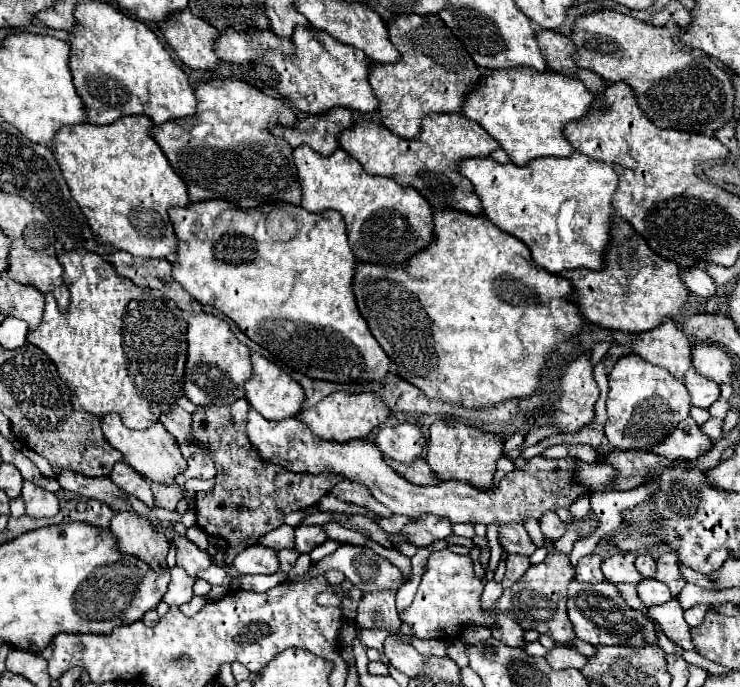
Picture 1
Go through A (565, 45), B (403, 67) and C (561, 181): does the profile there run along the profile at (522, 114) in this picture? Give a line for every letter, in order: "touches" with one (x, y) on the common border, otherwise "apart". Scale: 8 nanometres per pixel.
A: touches (558, 72)
B: touches (469, 91)
C: touches (541, 157)

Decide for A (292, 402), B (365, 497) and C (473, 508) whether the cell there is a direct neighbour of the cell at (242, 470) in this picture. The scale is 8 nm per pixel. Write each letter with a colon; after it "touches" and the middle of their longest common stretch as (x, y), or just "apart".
A: touches (248, 402)
B: touches (337, 483)
C: touches (282, 465)

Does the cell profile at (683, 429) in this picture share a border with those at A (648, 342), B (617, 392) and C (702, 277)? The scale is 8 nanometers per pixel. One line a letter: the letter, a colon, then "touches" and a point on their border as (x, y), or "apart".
A: apart
B: touches (668, 434)
C: apart

